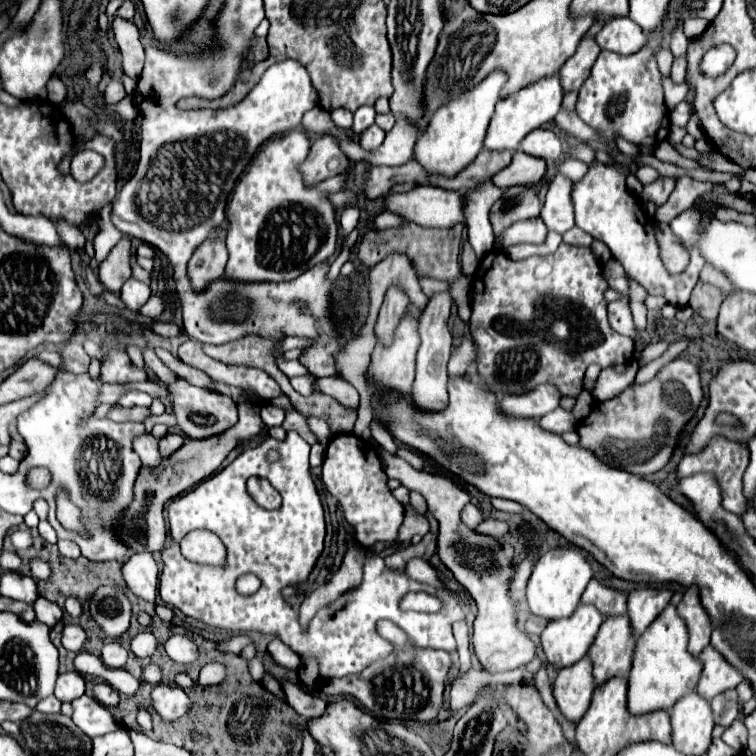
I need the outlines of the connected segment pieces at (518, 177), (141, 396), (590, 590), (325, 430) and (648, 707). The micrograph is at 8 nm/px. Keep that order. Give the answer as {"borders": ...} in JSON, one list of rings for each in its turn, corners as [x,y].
{"borders":[[[[518,150],[518,152],[514,152],[512,164],[508,168],[504,168],[502,172],[498,172],[492,178],[492,182],[496,182],[496,186],[502,186],[502,188],[532,186],[532,184],[540,182],[544,174],[546,174],[546,160],[534,158],[534,156]]],[[[128,390],[118,402],[122,406],[146,406],[148,408],[152,404],[152,398],[146,392],[140,392],[140,390]]],[[[590,580],[582,594],[582,604],[592,604],[602,616],[624,616],[626,614],[626,594],[602,586],[598,580]]],[[[306,416],[306,422],[308,422],[312,434],[318,438],[318,442],[326,446],[326,444],[330,442],[330,438],[332,438],[330,426],[328,426],[324,420],[320,420],[320,418],[312,418],[312,416]]],[[[666,606],[662,614],[646,628],[646,632],[638,638],[632,670],[628,676],[628,710],[634,716],[642,716],[656,710],[670,710],[682,696],[696,690],[700,678],[700,662],[692,658],[686,650],[688,646],[688,630],[684,622],[676,616],[674,606]]]]}

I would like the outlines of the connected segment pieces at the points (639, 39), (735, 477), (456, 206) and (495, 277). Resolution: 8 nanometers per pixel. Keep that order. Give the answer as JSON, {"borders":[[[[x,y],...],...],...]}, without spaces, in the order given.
{"borders":[[[[612,18],[594,38],[600,48],[618,54],[634,54],[646,44],[646,34],[630,18]]],[[[716,438],[712,440],[712,444],[708,444],[708,448],[700,454],[694,454],[694,456],[684,456],[676,468],[676,480],[682,480],[686,476],[692,476],[692,474],[698,474],[698,472],[710,472],[718,486],[720,486],[720,494],[722,494],[722,506],[730,512],[736,512],[738,516],[752,504],[748,502],[744,496],[742,496],[742,474],[744,474],[744,468],[748,466],[748,458],[750,454],[746,452],[746,446],[744,444],[738,444],[738,442],[730,442],[730,440],[724,440],[724,438]]],[[[426,184],[404,194],[388,192],[384,198],[384,210],[404,216],[404,220],[424,228],[452,228],[464,222],[462,196],[464,192]]],[[[560,244],[560,248],[550,254],[550,256],[532,256],[532,258],[524,258],[524,260],[510,260],[504,254],[488,254],[482,262],[480,268],[490,268],[486,270],[476,282],[474,282],[474,292],[472,292],[472,316],[470,316],[470,336],[472,342],[476,346],[476,366],[478,366],[478,376],[480,382],[486,384],[486,388],[494,394],[524,394],[534,390],[540,384],[552,384],[558,388],[558,392],[562,396],[578,396],[583,390],[583,378],[586,368],[590,364],[600,364],[602,368],[608,366],[618,366],[624,364],[626,360],[632,360],[634,354],[634,340],[628,336],[622,336],[618,332],[614,332],[608,324],[608,316],[606,316],[606,300],[604,300],[604,292],[608,290],[606,280],[602,278],[600,272],[600,262],[594,258],[594,254],[590,252],[590,248],[580,248],[580,246],[570,246],[570,244]]]]}

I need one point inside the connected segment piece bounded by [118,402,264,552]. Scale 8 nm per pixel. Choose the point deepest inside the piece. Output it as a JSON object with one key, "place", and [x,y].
{"place":[143,528]}

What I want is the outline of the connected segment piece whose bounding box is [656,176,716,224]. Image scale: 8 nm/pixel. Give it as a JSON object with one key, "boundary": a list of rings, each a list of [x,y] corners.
{"boundary":[[[690,176],[678,178],[676,188],[674,188],[672,196],[668,198],[668,202],[658,206],[656,220],[670,224],[670,220],[674,220],[678,214],[688,210],[704,192],[712,192],[714,188],[716,188],[716,184],[712,184],[712,182],[698,182]]]}

